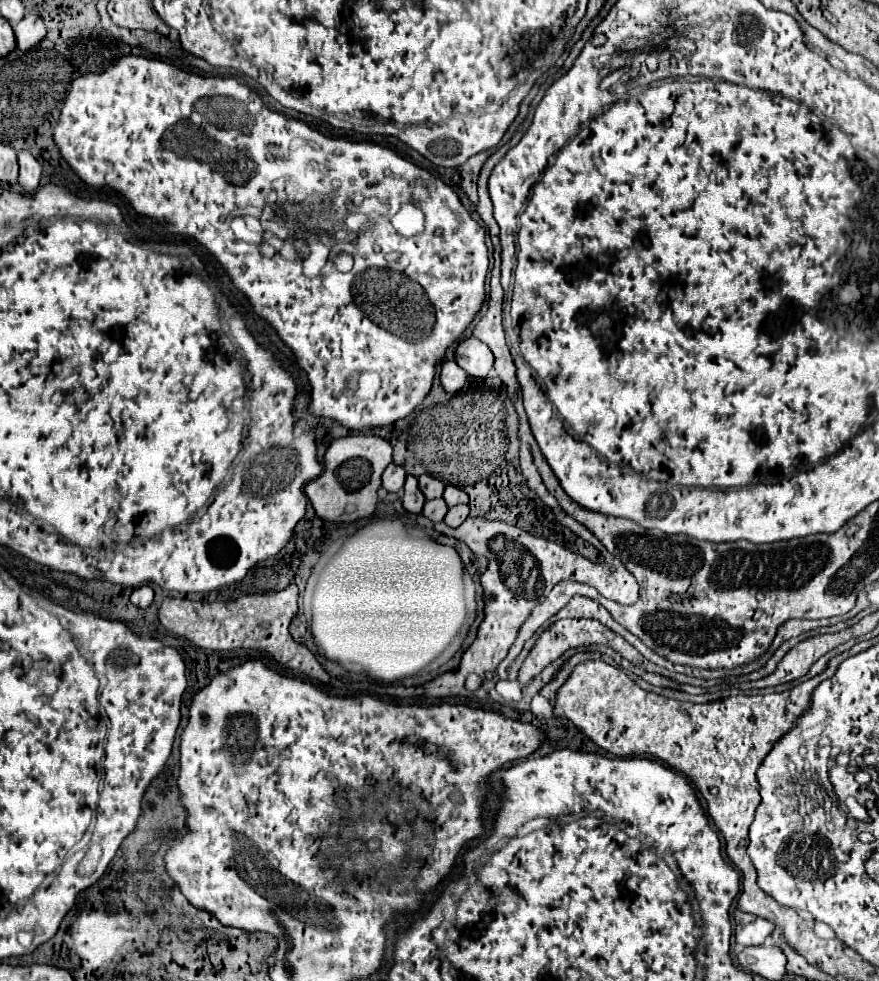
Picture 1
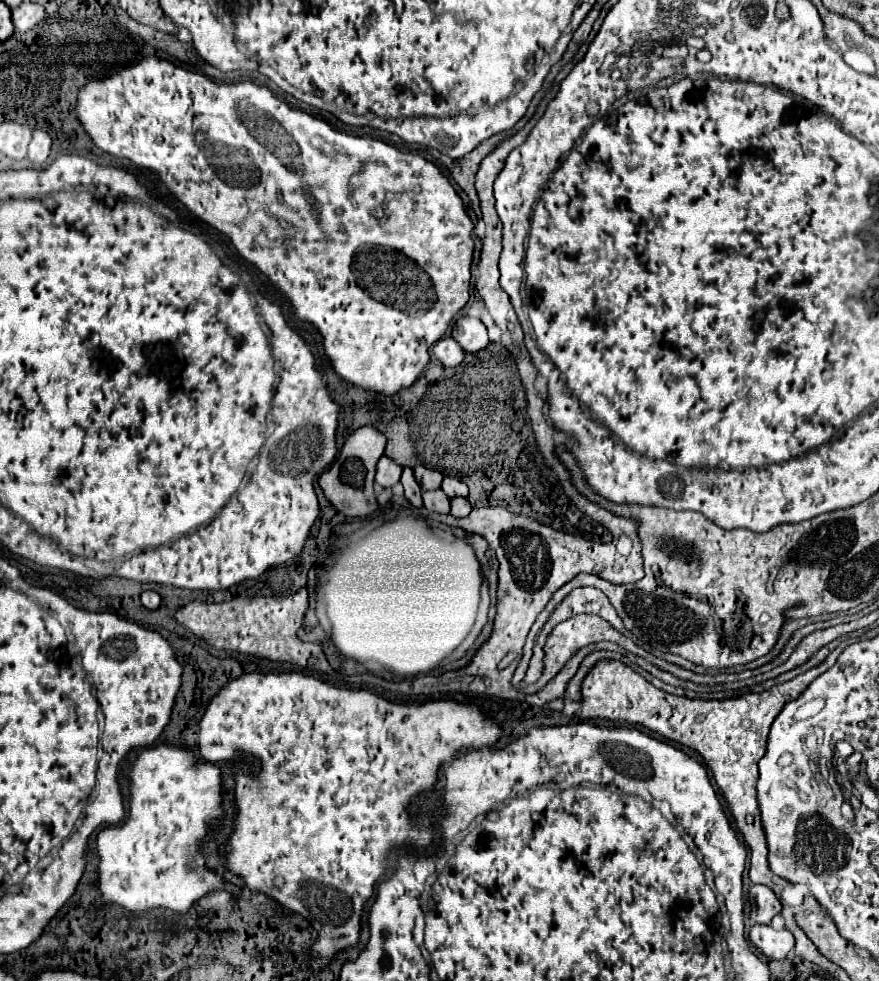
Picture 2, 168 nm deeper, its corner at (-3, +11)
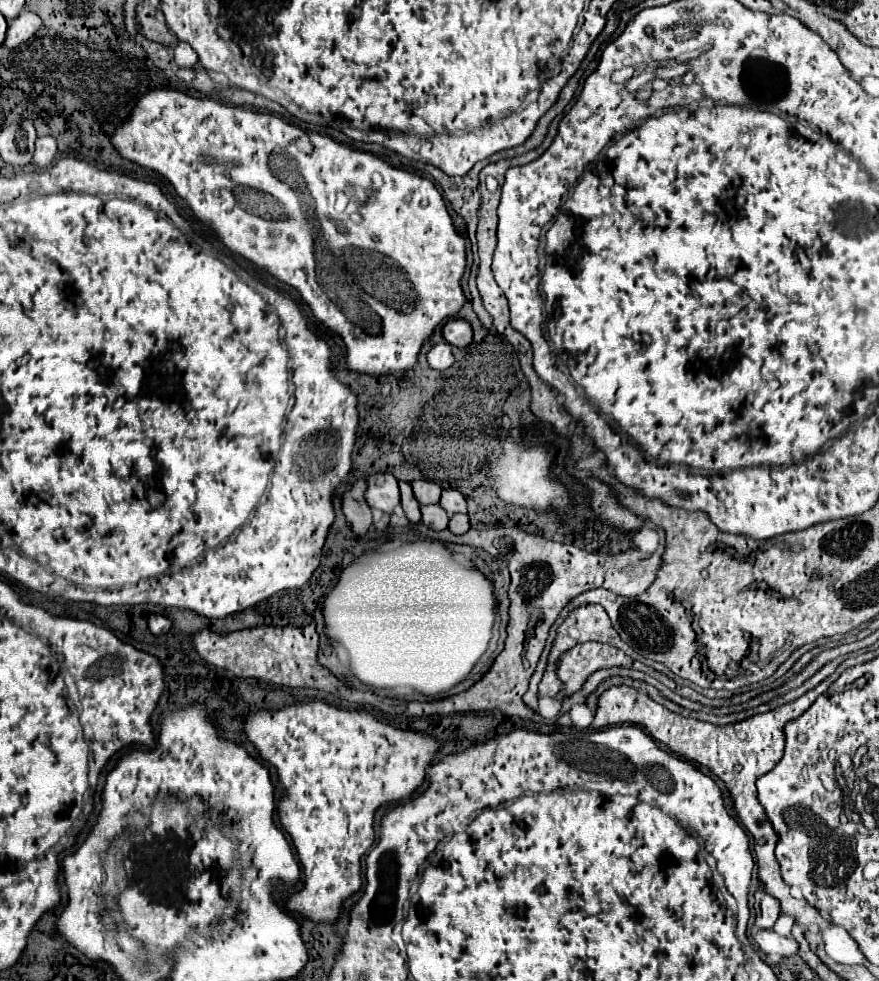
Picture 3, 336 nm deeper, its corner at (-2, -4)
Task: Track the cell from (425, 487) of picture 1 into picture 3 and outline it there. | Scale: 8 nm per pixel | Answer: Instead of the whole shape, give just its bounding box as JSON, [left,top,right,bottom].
[412,481,442,505]

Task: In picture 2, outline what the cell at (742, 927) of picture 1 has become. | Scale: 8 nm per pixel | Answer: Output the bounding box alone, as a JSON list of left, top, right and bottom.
[749,886,783,924]

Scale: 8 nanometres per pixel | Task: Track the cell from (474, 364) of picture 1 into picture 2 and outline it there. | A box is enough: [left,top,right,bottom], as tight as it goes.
[453,316,491,352]

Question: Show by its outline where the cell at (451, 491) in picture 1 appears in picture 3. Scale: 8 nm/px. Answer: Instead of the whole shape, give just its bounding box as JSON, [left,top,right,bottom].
[440,489,466,515]

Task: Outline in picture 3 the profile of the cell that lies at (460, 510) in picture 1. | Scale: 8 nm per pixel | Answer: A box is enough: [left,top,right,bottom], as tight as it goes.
[448,515,470,535]

